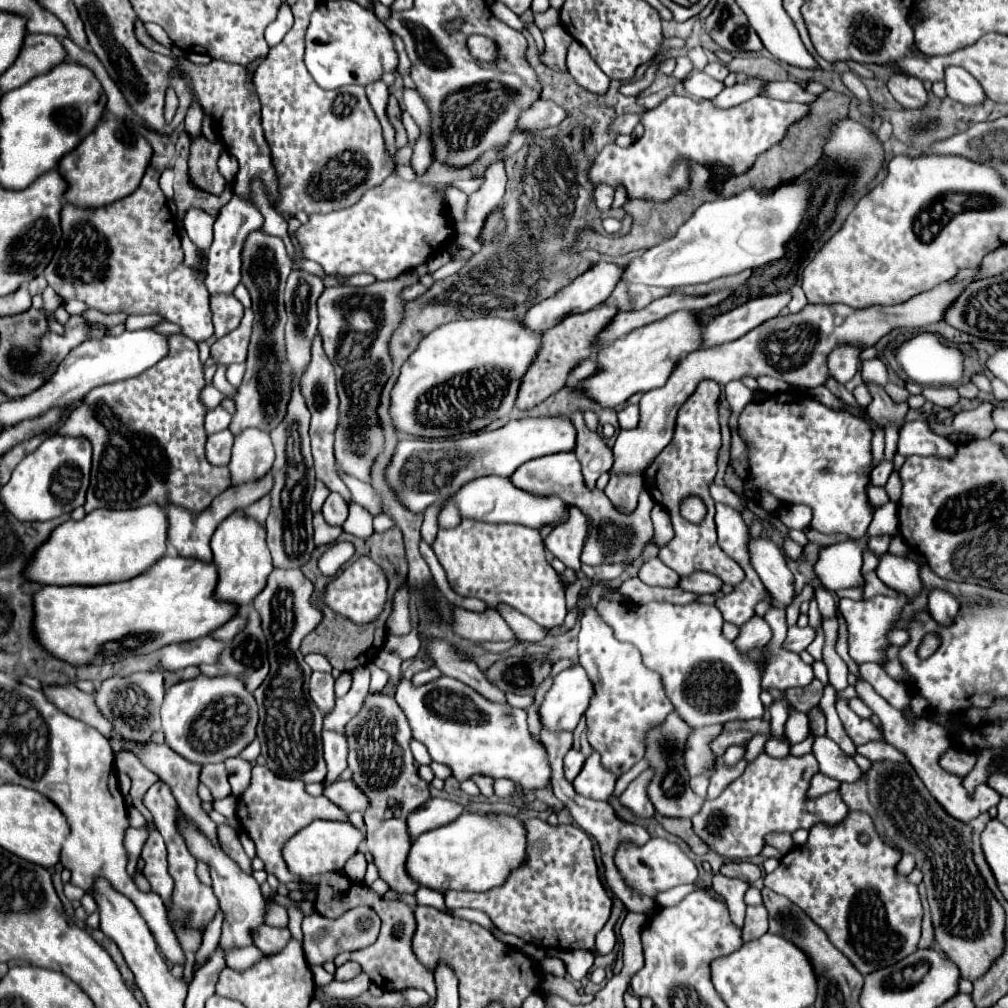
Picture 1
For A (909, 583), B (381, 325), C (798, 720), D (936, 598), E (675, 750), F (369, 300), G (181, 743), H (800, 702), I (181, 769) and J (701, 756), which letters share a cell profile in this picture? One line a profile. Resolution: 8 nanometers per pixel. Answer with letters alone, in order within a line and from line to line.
A
B F
C
D
E
G
H
I
J

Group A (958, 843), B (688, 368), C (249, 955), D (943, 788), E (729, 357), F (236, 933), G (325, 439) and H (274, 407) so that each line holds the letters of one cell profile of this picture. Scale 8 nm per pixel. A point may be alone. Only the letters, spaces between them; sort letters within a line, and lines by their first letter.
A
B E
C
D
F
G
H

